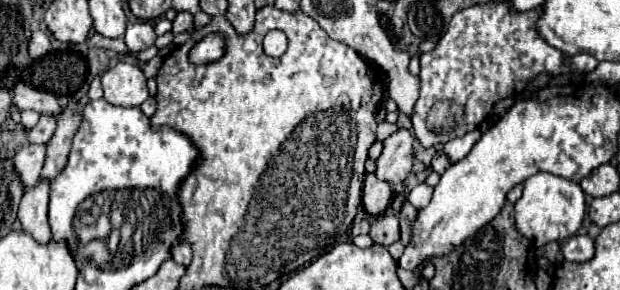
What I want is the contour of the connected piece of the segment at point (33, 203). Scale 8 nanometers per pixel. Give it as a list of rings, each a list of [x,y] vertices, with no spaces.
[[[40,181],[36,187],[26,189],[18,211],[22,229],[30,233],[38,243],[48,243],[52,239],[48,225],[48,187],[48,181]]]

